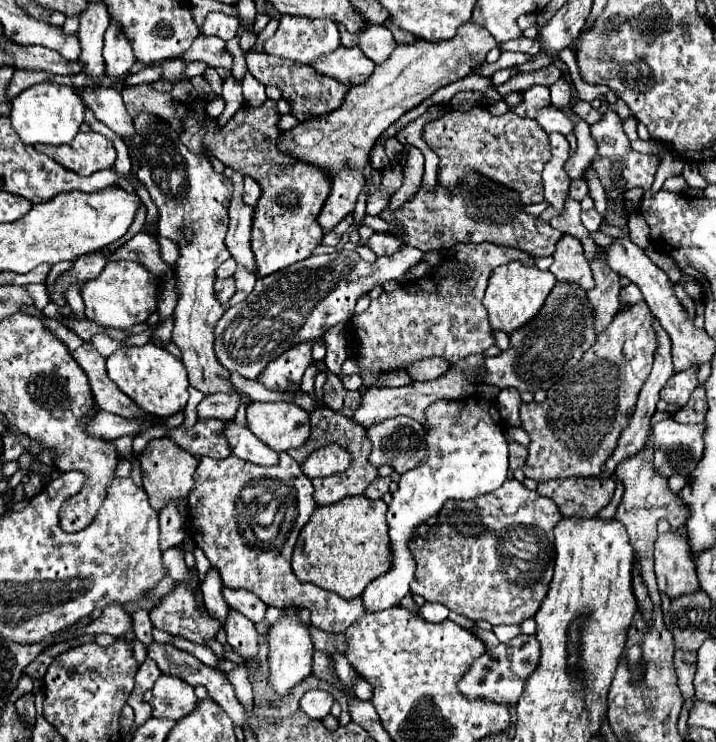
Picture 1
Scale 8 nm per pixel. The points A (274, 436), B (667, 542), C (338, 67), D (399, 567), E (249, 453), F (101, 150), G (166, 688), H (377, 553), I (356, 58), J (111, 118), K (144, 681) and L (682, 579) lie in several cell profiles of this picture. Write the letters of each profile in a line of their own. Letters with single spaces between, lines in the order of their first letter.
A
B L
C I
D
E
F
G
H
J
K

